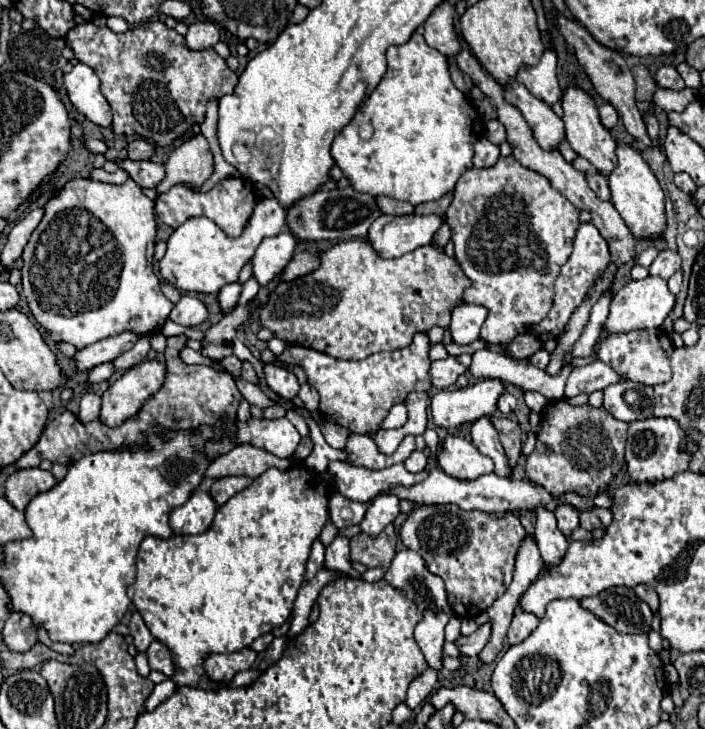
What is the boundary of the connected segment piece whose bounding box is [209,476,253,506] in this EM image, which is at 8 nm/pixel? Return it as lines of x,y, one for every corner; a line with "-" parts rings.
227,476
227,478
219,478
211,486
209,494
217,502
217,506
223,506
231,496
235,496
237,492
241,492
243,488
247,488
251,482
253,480
247,478
247,476

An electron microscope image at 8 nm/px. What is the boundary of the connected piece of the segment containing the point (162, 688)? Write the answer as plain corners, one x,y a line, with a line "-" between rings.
167,678
165,682
161,684
155,684
151,696
145,700
145,712
153,712
161,702
165,702
173,692
175,692
175,682
171,678

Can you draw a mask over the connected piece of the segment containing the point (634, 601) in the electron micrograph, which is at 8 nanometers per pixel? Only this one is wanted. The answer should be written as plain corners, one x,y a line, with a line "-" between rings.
607,588
593,598
583,598
581,606
589,608
589,612
617,632
637,634
651,630
651,608
639,600
631,588

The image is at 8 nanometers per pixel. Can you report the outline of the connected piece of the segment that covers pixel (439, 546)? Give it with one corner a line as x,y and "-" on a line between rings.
425,506
415,508
399,530
401,542
407,548
419,552
427,568
443,578
449,604
459,618
477,618
499,596
507,592
513,580
515,554
523,536
525,536
525,528
521,526
517,516
503,516
501,520
493,520
493,516
485,516
485,512
461,512
461,508
425,508

